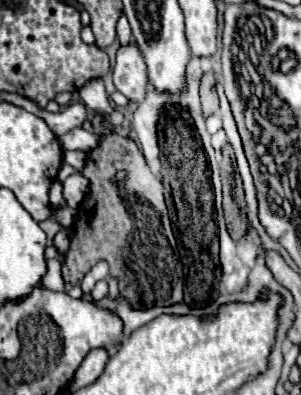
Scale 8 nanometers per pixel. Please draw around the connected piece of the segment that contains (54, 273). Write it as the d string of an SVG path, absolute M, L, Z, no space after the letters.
M58 258L48 260L48 272L46 272L46 280L42 280L44 288L52 290L52 292L64 292L64 278L62 278L62 262Z

